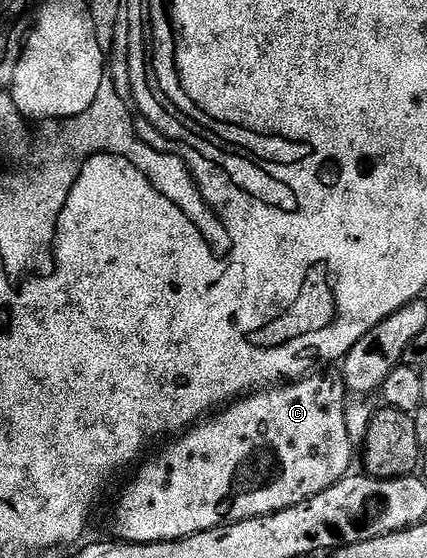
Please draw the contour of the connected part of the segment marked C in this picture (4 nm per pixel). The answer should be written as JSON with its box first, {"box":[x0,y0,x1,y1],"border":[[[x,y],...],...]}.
{"box":[115,372,354,542],"border":[[[313,372],[307,378],[237,398],[211,420],[201,420],[183,436],[169,441],[157,458],[139,467],[136,479],[125,488],[116,506],[115,537],[126,542],[178,540],[194,532],[294,508],[294,504],[318,496],[340,481],[353,469],[354,445],[346,432],[344,411],[346,387],[339,373],[324,373],[328,372]]]}

